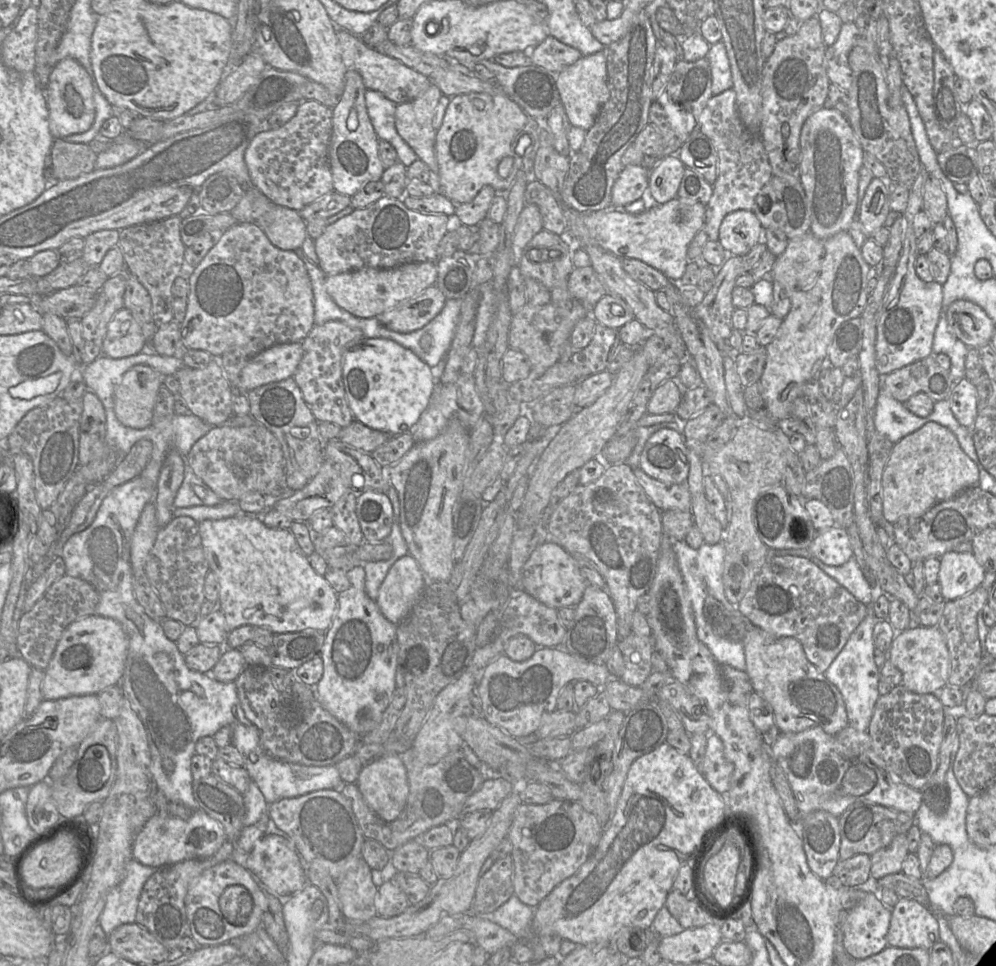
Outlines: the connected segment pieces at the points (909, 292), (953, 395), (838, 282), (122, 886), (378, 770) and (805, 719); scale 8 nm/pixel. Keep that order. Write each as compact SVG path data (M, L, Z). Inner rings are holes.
M922 168L910 188L908 204L903 213L906 219L903 247L891 287L877 321L875 365L881 376L886 376L932 354L934 332L942 309L943 285L935 281L924 282L916 274L915 262L918 256L918 239L913 228L915 215L923 209L923 187L928 175L926 170ZM895 297L898 298L898 303L891 307L890 302Z
M964 377L955 383L947 399L957 421L965 427L972 428L977 415L976 386Z
M848 231L838 232L837 234L825 239L817 238L811 232L808 232L805 235L802 235L794 239L789 239L785 251L776 258L773 268L770 274L767 276L767 278L770 278L772 280L772 285L773 285L773 281L777 281L785 288L791 301L791 309L790 312L787 314L787 316L783 319L773 341L766 346L767 349L766 364L763 374L760 378L760 382L762 384L762 396L765 402L765 411L774 421L779 421L781 419L790 417L791 407L793 405L794 400L800 396L803 396L803 387L805 383L812 378L816 378L818 373L826 366L827 350L838 328L845 321L861 316L869 298L869 295L867 294L867 283L868 283L868 273L870 269L875 269L875 268L871 267L864 260L861 253L861 249L856 246L852 236Z
M131 859L126 865L123 880L107 896L99 917L99 925L108 936L120 925L136 923L138 903L144 884L159 868Z
M382 755L365 764L355 784L371 810L384 821L397 819L406 805L409 783L399 755Z
M749 624L742 644L746 660L745 671L753 691L771 706L781 733L798 733L818 726L828 734L836 734L849 725L840 691L807 660L797 639L776 637Z

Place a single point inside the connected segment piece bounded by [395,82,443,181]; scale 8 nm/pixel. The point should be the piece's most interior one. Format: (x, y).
(414, 120)

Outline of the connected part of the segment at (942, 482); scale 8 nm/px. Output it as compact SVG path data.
M928 422L894 444L882 474L883 518L895 523L901 517L917 517L939 502L978 486L978 466L965 454L947 427Z

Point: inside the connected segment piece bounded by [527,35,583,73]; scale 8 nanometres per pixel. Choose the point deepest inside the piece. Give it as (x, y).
(551, 54)

